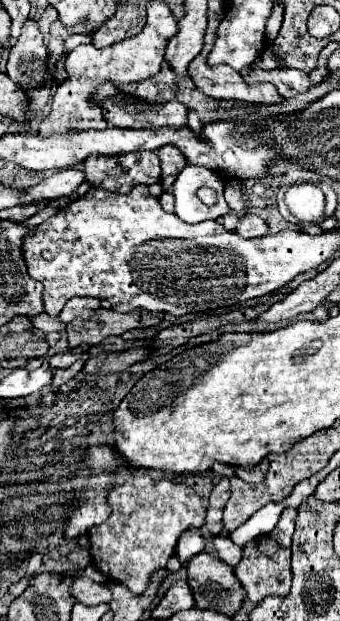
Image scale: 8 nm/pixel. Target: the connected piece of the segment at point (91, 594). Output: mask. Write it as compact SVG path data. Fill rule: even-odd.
M79 577L73 581L71 587L71 595L83 603L83 605L99 605L99 603L109 603L111 599L111 591L107 585L103 583L95 583L87 577Z

